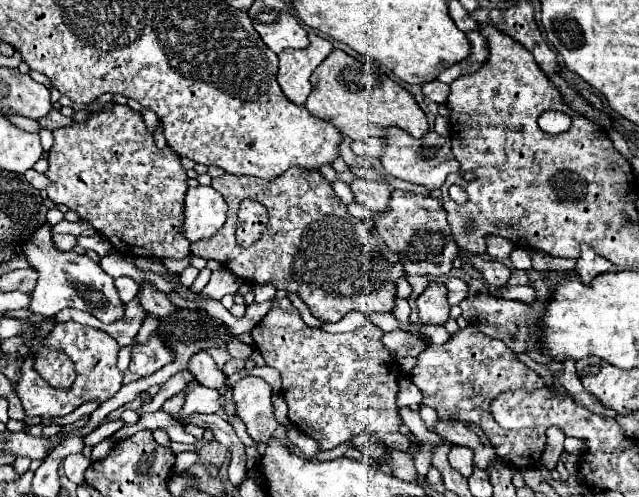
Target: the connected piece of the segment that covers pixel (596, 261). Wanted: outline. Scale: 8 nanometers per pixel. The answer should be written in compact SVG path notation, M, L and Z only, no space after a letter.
M582 246L582 256L576 262L576 272L584 284L590 284L592 278L612 270L612 262L598 256L590 246Z

